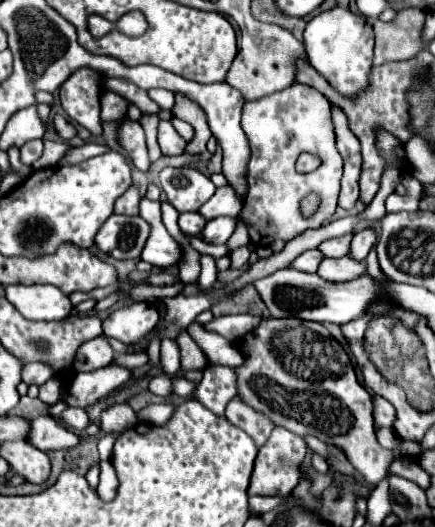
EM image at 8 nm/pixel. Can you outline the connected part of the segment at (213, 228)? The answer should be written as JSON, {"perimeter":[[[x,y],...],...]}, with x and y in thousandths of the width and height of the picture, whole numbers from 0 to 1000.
{"perimeter":[[[508,410],[471,425],[471,433],[462,436],[462,452],[467,459],[480,459],[480,463],[517,463],[536,444],[536,433],[540,433],[540,414]]]}

